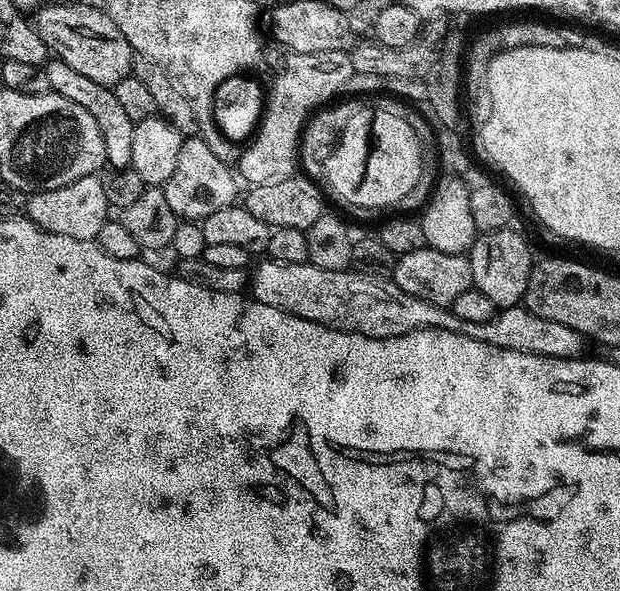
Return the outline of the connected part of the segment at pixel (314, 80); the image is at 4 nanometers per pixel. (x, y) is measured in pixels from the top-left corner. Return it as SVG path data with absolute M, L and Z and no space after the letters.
M348 51L288 52L286 56L279 74L271 81L271 91L269 87L262 118L239 155L237 173L244 182L247 180L248 186L277 183L281 179L296 176L299 138L303 135L303 126L308 117L326 106L334 98L331 96L339 88L342 90L347 80L356 73Z

